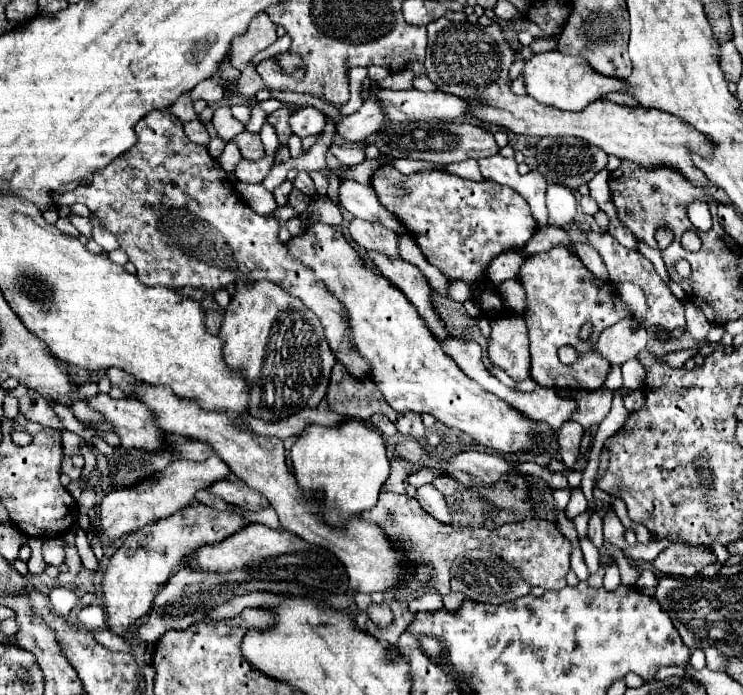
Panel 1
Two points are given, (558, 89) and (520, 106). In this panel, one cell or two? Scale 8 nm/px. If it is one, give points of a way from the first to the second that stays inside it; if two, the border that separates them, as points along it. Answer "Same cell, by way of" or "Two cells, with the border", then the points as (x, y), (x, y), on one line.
Two cells, with the border (527, 96), (534, 97), (536, 101), (544, 105), (573, 112), (582, 111), (582, 109), (589, 107), (592, 103), (602, 100)

